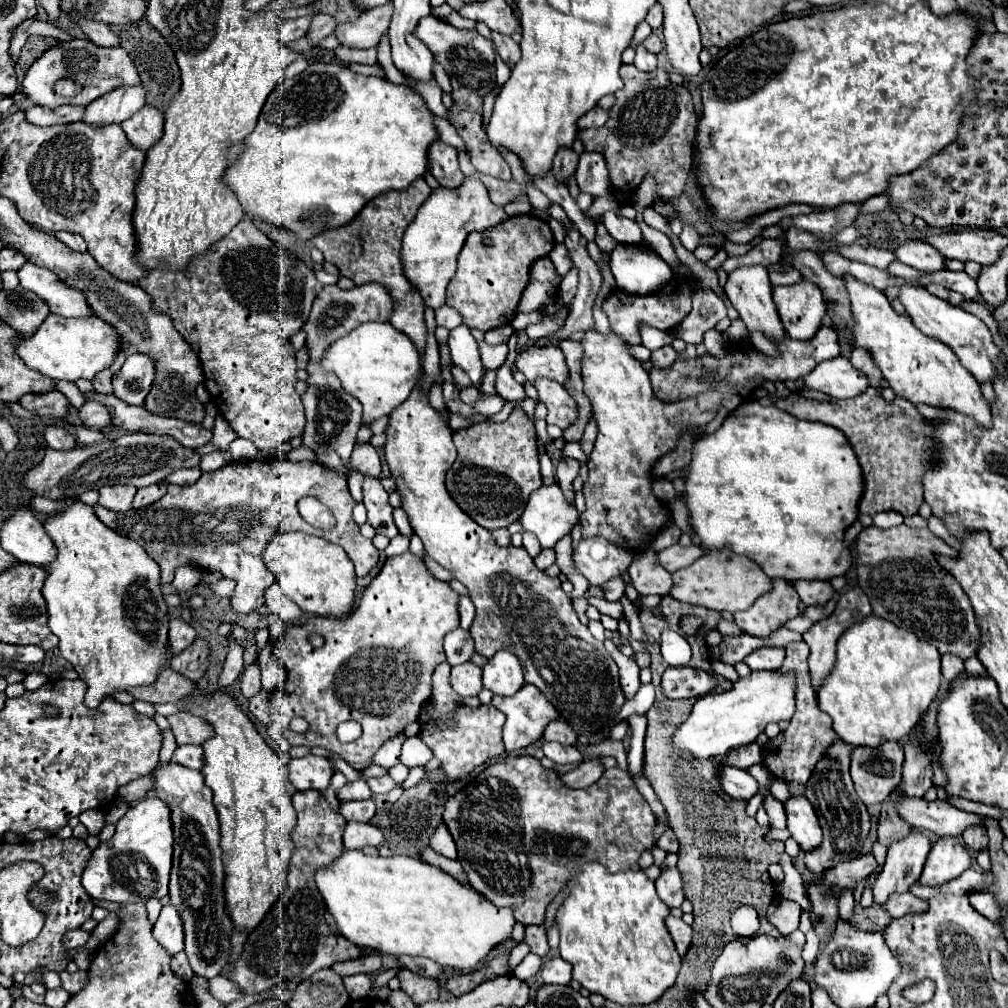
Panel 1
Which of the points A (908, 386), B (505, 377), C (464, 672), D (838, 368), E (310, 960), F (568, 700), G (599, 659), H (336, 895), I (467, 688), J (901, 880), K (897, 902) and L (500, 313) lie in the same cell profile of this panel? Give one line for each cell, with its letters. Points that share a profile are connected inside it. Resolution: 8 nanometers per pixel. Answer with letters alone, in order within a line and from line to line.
A
B
C I
D
E
F G
H
J
K
L

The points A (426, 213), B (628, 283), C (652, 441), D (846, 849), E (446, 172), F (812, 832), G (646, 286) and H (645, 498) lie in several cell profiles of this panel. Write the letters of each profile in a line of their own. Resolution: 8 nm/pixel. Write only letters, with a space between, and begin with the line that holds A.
A
B G
C H
D
E
F

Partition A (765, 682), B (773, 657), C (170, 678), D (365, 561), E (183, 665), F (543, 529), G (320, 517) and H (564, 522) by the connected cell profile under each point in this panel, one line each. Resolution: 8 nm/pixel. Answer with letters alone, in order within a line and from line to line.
A
B
C
D
E
F H
G

